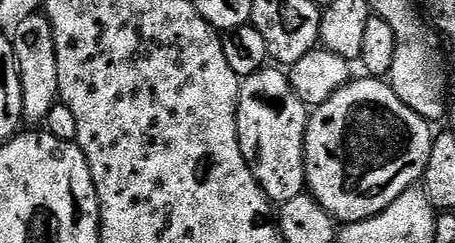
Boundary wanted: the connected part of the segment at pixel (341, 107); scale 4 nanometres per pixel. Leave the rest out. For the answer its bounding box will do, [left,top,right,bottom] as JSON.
[302,75,435,223]

